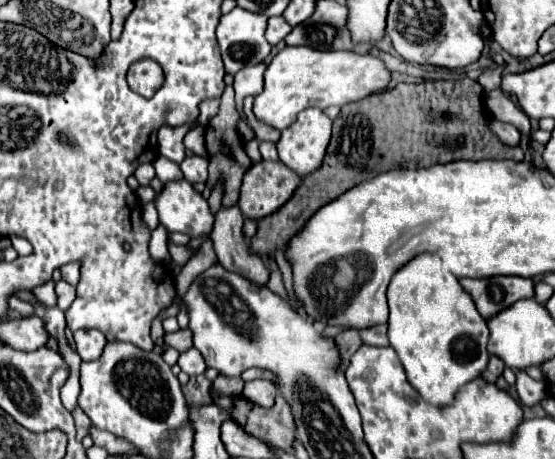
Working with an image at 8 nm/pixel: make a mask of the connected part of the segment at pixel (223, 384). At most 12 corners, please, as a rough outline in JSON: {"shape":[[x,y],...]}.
{"shape":[[219,374],[213,382],[217,392],[241,394],[243,380]]}

